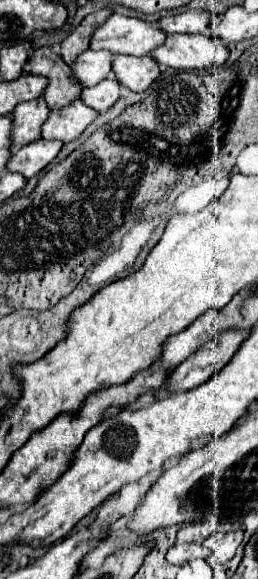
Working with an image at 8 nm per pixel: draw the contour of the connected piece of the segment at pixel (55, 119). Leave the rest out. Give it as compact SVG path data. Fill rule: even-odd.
M75 100L61 110L53 110L49 120L43 124L43 138L71 142L97 118L97 110L83 104L83 100Z

